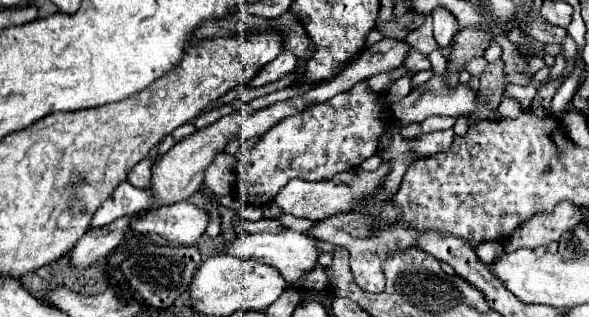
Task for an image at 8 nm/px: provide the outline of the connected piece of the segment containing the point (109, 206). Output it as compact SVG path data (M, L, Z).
M123 181L115 189L115 193L95 211L91 229L101 229L119 217L131 215L141 209L149 209L151 205L155 205L151 189L135 189L133 185L129 185L129 181Z

